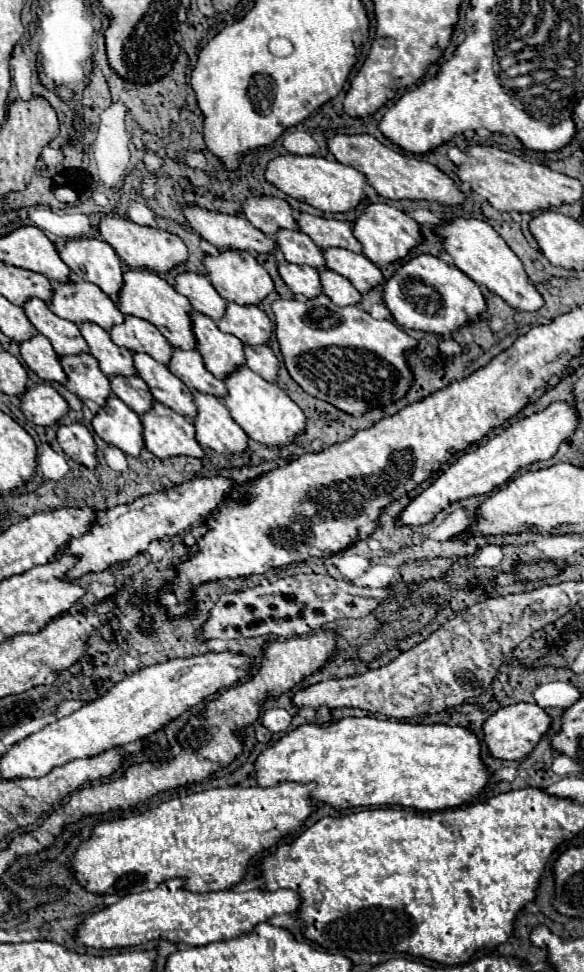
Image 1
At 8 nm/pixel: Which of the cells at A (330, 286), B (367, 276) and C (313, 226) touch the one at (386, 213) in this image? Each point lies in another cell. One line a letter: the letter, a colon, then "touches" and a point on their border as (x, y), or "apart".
A: apart
B: touches (369, 259)
C: touches (356, 238)

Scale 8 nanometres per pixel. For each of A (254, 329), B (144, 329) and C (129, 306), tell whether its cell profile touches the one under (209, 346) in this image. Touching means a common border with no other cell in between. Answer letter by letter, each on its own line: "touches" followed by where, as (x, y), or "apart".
A: touches (229, 334)
B: apart
C: touches (191, 328)

